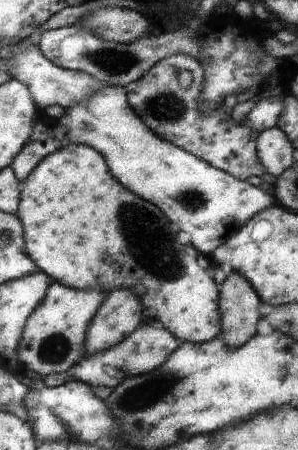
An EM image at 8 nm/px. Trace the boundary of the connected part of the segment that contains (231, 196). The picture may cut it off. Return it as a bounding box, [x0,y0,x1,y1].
[54,85,277,260]

